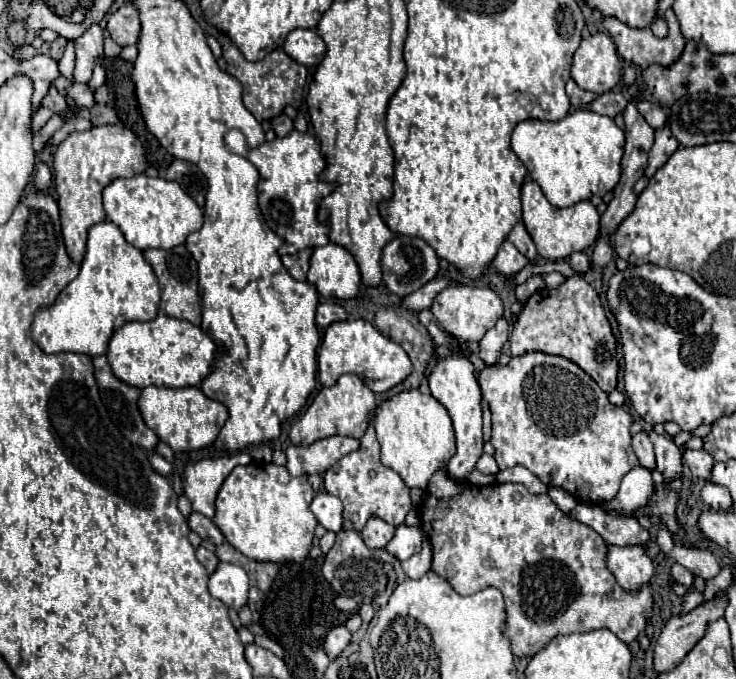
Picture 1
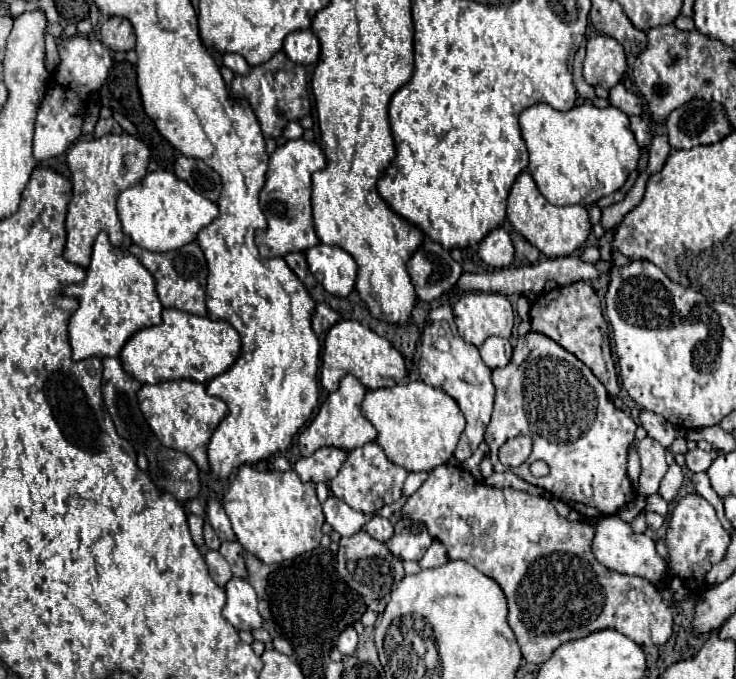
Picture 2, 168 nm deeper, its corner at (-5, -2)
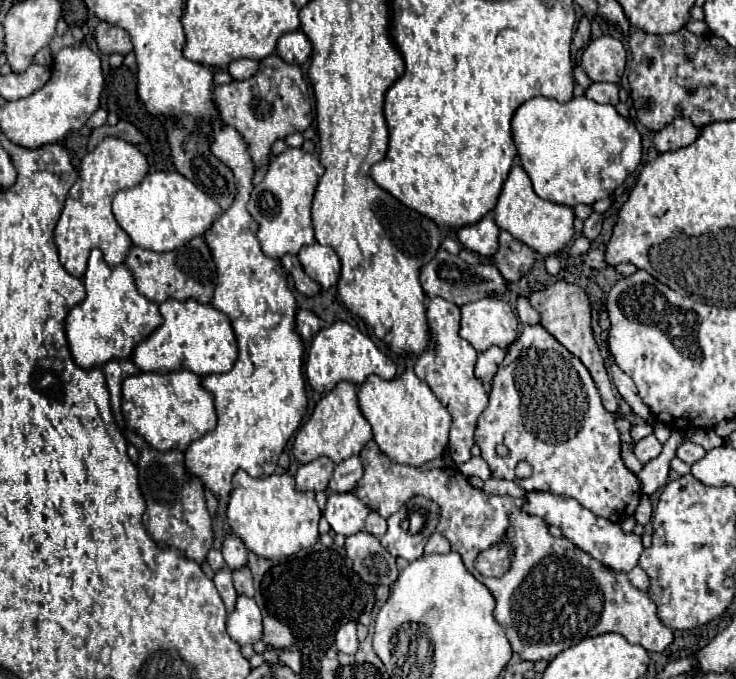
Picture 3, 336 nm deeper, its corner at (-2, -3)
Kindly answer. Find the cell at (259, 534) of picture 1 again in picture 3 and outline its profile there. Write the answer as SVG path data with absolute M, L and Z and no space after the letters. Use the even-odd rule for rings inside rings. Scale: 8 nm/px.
M238 470L232 480L232 494L228 504L228 524L236 536L242 538L246 548L262 558L276 560L292 556L318 542L318 520L322 516L314 492L296 492L290 474L272 474L268 478L252 478Z

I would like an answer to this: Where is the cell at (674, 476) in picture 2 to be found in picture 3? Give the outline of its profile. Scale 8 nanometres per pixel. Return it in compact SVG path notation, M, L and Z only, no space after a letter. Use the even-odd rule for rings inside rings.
M672 430L670 438L664 444L664 450L660 452L660 456L650 460L650 464L644 464L644 468L638 474L644 494L652 494L668 482L670 460L676 456L676 450L682 442L684 442L684 434L680 430Z

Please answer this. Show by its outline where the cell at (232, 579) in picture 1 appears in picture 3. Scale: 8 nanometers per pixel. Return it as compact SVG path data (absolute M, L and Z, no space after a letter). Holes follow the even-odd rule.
M238 596L234 612L228 616L228 634L240 646L262 638L262 612L252 598Z

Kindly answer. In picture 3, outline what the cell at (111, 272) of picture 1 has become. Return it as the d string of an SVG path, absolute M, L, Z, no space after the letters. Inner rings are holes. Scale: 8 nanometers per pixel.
M98 248L90 252L84 286L86 300L74 306L66 316L66 338L70 354L80 368L90 370L102 368L106 360L128 360L136 344L140 344L162 324L158 306L136 290L132 272L124 264L108 266Z

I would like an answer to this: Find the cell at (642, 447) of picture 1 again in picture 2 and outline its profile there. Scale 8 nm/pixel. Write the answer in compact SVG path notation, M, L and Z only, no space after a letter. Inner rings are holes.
M645 437L637 443L637 453L641 457L641 479L639 479L639 495L653 495L659 489L661 479L667 471L665 449L651 437Z

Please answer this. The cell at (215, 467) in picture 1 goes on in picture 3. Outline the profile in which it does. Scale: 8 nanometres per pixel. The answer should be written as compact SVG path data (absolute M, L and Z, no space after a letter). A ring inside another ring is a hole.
M228 534L224 538L222 556L232 572L236 572L238 568L246 568L246 564L248 564L248 550L246 550L244 542L234 534Z

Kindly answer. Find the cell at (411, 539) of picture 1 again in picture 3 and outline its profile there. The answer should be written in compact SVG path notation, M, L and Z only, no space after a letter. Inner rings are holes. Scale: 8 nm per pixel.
M412 496L388 518L388 532L380 542L392 556L416 560L422 556L430 534L436 530L438 516L438 504L424 496Z

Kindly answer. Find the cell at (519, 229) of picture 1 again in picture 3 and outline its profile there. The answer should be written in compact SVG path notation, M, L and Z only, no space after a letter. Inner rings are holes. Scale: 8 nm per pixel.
M500 230L498 250L492 254L492 262L508 282L516 282L532 270L534 250L514 238L510 232Z

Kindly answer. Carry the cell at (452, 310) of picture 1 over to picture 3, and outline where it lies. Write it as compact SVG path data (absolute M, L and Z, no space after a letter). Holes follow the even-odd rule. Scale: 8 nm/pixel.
M482 298L462 306L460 336L478 352L492 346L508 348L518 336L518 318L508 302Z

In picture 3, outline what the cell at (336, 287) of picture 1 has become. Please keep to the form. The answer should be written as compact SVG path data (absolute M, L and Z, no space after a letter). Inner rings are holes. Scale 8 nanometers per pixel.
M318 242L304 246L298 252L298 260L304 272L316 280L322 288L330 288L338 282L340 276L340 260L330 246L322 246Z

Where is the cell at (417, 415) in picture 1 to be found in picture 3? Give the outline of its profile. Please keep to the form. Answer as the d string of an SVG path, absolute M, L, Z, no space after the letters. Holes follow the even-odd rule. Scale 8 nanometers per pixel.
M412 366L394 380L382 380L378 376L368 376L358 386L358 402L364 418L374 430L374 440L380 450L398 464L422 466L448 450L450 414L442 402L434 396L430 386L414 374Z

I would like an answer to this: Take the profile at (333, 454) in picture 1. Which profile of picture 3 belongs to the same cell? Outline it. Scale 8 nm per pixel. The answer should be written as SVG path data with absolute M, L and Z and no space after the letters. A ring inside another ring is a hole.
M318 458L314 462L302 464L296 472L296 488L300 492L326 490L332 472L334 472L334 462L330 458Z

